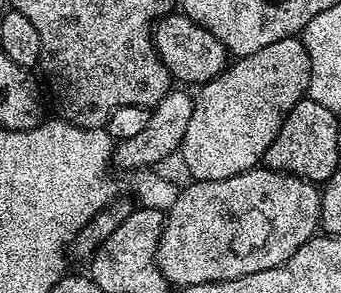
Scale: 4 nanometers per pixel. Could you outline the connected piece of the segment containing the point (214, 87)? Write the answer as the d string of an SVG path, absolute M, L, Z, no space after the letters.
M298 37L268 43L252 55L231 60L222 74L197 90L192 119L180 150L194 181L215 181L255 168L272 147L288 111L309 87L309 55Z

